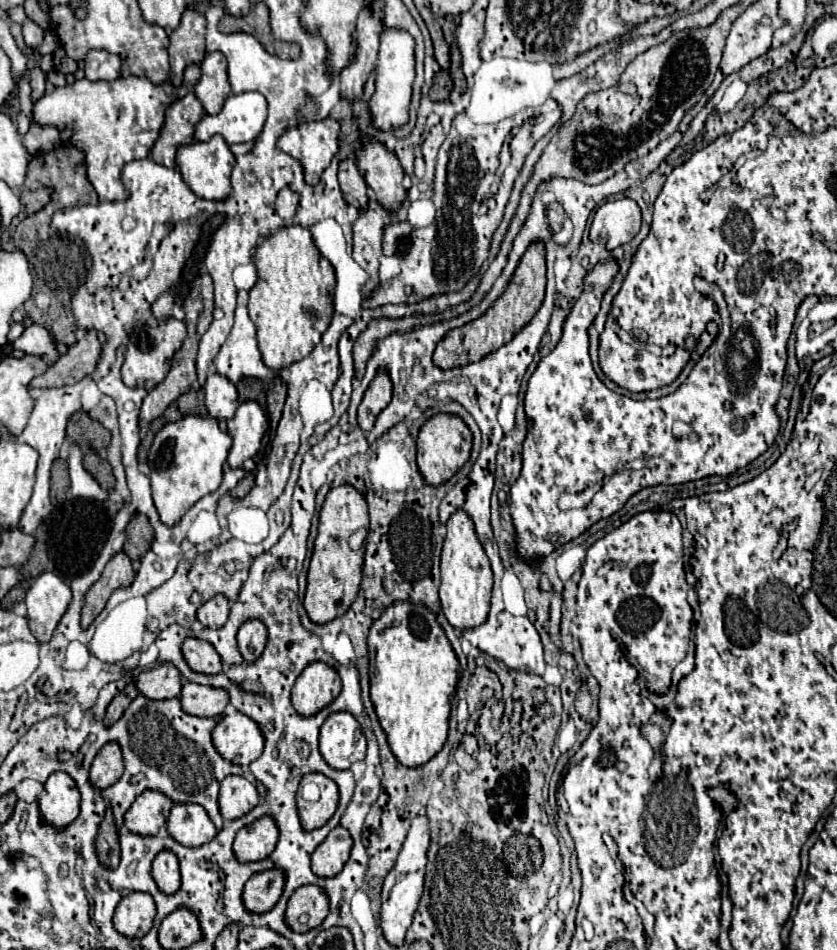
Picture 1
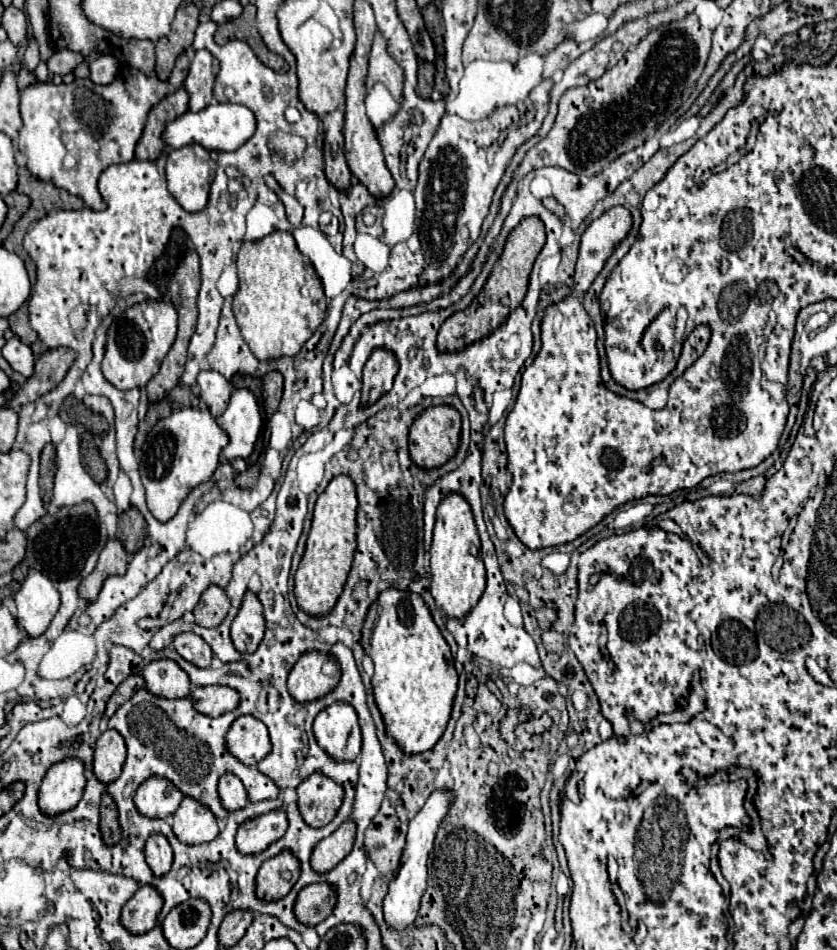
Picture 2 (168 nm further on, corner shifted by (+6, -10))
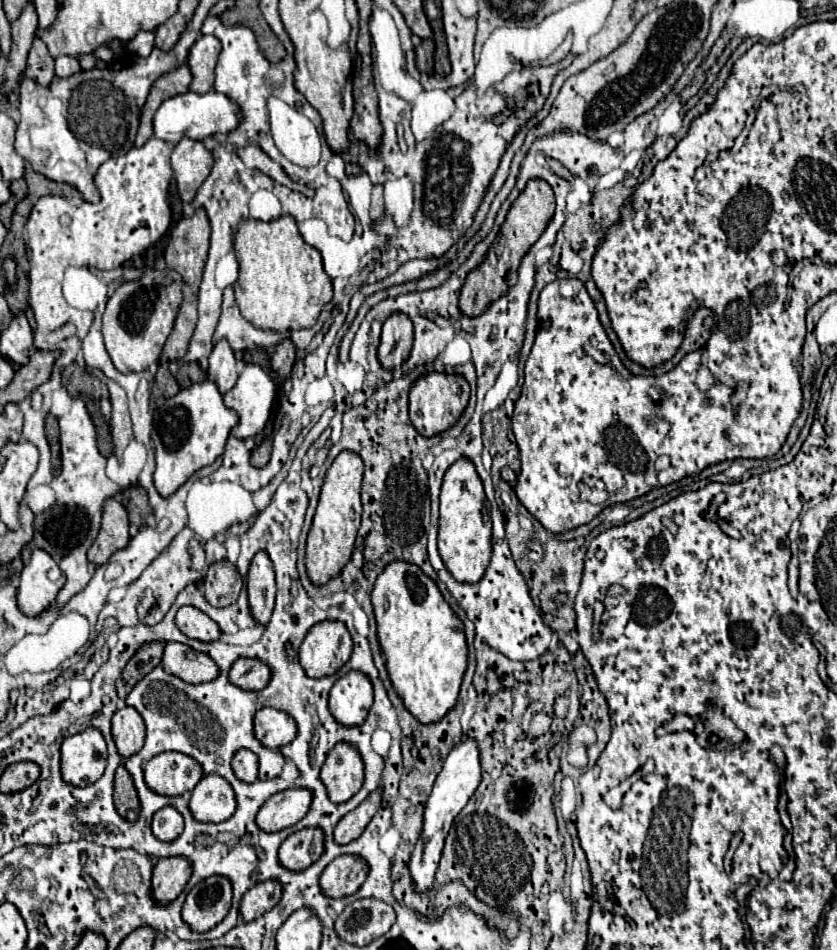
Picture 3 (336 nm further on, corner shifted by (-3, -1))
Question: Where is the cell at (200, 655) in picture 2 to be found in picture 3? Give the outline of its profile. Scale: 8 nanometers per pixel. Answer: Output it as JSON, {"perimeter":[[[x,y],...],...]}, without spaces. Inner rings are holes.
{"perimeter":[[[180,607],[176,613],[176,627],[190,639],[198,639],[202,643],[212,643],[220,639],[218,625],[196,607]]]}

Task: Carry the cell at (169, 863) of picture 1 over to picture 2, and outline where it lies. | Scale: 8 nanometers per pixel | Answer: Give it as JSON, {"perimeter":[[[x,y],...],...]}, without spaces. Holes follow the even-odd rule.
{"perimeter":[[[151,834],[145,842],[145,858],[155,876],[163,876],[171,870],[173,850],[163,834]]]}

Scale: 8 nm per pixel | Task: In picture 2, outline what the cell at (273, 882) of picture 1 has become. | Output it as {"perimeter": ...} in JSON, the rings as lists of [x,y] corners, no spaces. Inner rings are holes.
{"perimeter":[[[279,852],[263,862],[257,874],[257,896],[263,900],[283,898],[299,880],[299,860],[293,852]]]}

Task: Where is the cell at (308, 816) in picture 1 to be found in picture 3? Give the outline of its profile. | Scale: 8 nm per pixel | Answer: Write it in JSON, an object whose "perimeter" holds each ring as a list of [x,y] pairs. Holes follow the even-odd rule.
{"perimeter":[[[338,743],[326,757],[320,779],[332,803],[344,803],[360,791],[364,781],[364,765],[354,747]]]}

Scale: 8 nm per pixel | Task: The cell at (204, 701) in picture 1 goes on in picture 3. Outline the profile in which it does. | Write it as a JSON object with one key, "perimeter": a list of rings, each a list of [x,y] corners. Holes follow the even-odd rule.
{"perimeter":[[[238,659],[232,665],[230,683],[244,691],[260,691],[268,685],[268,681],[270,681],[268,665],[264,665],[258,659]]]}

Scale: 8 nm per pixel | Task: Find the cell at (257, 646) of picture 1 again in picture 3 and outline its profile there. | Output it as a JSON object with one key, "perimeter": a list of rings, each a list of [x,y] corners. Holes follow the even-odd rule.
{"perimeter":[[[264,551],[256,553],[250,571],[248,571],[248,601],[250,601],[250,613],[260,625],[268,625],[272,611],[274,611],[274,595],[276,595],[276,583],[274,583],[274,569],[272,561]]]}

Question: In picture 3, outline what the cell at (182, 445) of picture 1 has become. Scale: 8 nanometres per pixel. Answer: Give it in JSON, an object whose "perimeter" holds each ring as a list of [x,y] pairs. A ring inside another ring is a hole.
{"perimeter":[[[212,381],[194,383],[170,397],[166,405],[156,413],[152,443],[156,451],[156,489],[166,499],[176,493],[198,469],[214,463],[222,453],[232,427],[238,423],[238,415],[230,411],[222,395]]]}

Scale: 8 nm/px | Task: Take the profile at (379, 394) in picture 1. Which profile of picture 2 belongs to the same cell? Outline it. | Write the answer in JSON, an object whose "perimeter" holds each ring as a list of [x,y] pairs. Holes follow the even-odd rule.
{"perimeter":[[[375,348],[363,368],[363,388],[361,404],[369,406],[379,400],[387,390],[391,390],[395,374],[399,370],[397,356],[389,348]]]}

